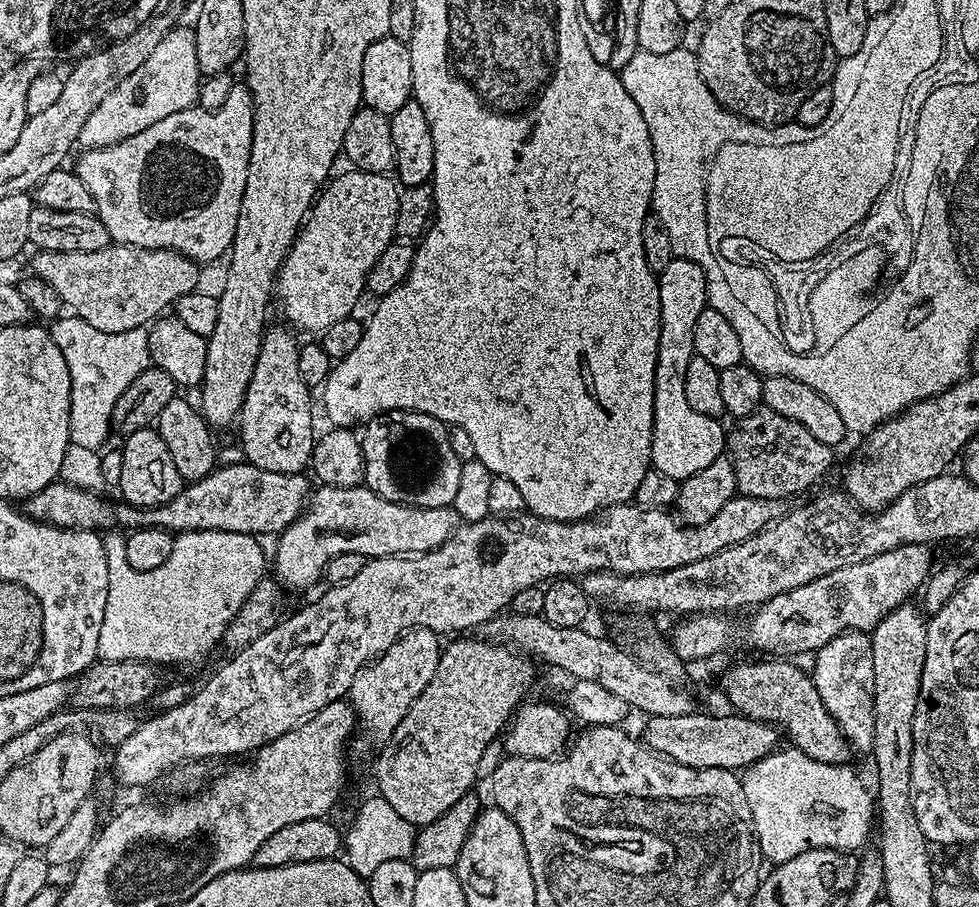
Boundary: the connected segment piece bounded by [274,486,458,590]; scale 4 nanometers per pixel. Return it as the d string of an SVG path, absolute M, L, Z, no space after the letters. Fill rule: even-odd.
M320 486L311 493L310 499L292 525L279 533L276 544L276 573L274 579L281 589L308 588L324 575L324 567L338 554L362 554L365 558L378 556L403 556L429 552L446 538L458 526L456 512L447 508L411 508L405 504L395 504L378 494L374 494L367 486L347 488L346 486Z

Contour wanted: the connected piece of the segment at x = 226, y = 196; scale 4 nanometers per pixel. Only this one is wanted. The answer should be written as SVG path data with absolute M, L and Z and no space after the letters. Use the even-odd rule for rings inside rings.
M233 83L230 95L226 102L218 106L218 110L211 112L199 106L193 106L186 110L178 110L178 114L169 114L162 118L162 122L154 122L154 126L146 126L142 134L134 134L134 138L122 138L122 142L114 142L110 146L90 148L81 151L80 161L74 164L74 170L78 178L90 190L96 207L95 215L99 216L102 226L110 234L112 243L125 244L135 248L169 248L171 252L180 252L183 256L189 256L197 265L204 266L211 260L227 257L234 242L234 230L238 226L238 210L242 206L242 194L246 190L246 170L250 166L250 146L254 134L254 110L252 109L252 95L247 83Z

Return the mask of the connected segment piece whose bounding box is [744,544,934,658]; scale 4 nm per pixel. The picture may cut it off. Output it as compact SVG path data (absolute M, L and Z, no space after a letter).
M907 544L898 546L889 552L878 554L869 560L858 562L854 566L842 566L842 570L830 570L822 578L814 578L814 582L806 582L806 586L794 586L794 590L786 590L786 594L778 594L759 605L751 613L748 625L744 628L744 640L761 648L761 653L771 654L776 658L796 658L799 652L815 654L819 648L826 646L839 632L849 630L871 630L886 618L898 606L909 603L912 595L919 593L928 582L933 571L933 549L927 544Z

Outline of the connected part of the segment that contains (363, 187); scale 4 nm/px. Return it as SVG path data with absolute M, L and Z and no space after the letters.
M347 170L339 176L333 175L317 195L305 221L292 241L292 249L280 267L276 278L275 299L280 300L280 308L287 323L293 329L323 334L334 322L342 322L353 315L360 295L365 295L368 272L378 262L382 250L393 243L396 236L396 219L401 189L391 175L383 172L357 172Z

